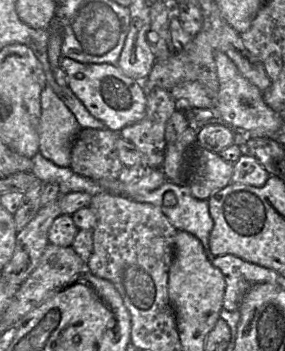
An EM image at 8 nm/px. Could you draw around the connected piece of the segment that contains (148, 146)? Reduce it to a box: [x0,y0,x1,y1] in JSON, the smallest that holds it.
[118,79,176,168]

